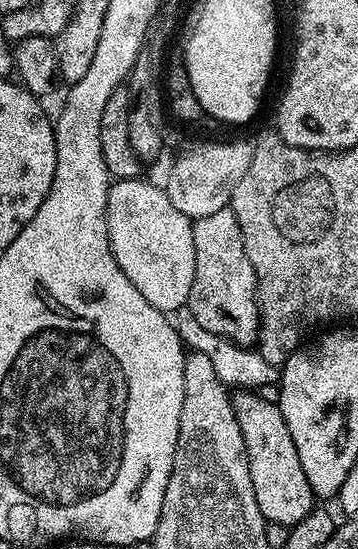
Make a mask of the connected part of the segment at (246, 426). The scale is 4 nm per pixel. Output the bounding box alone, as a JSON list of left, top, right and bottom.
[232,391,315,527]

